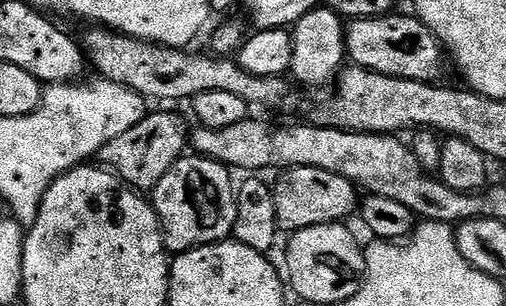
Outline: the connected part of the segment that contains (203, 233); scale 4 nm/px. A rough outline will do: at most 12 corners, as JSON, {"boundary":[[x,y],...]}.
{"boundary":[[186,154],[151,203],[170,253],[232,237],[230,169]]}

